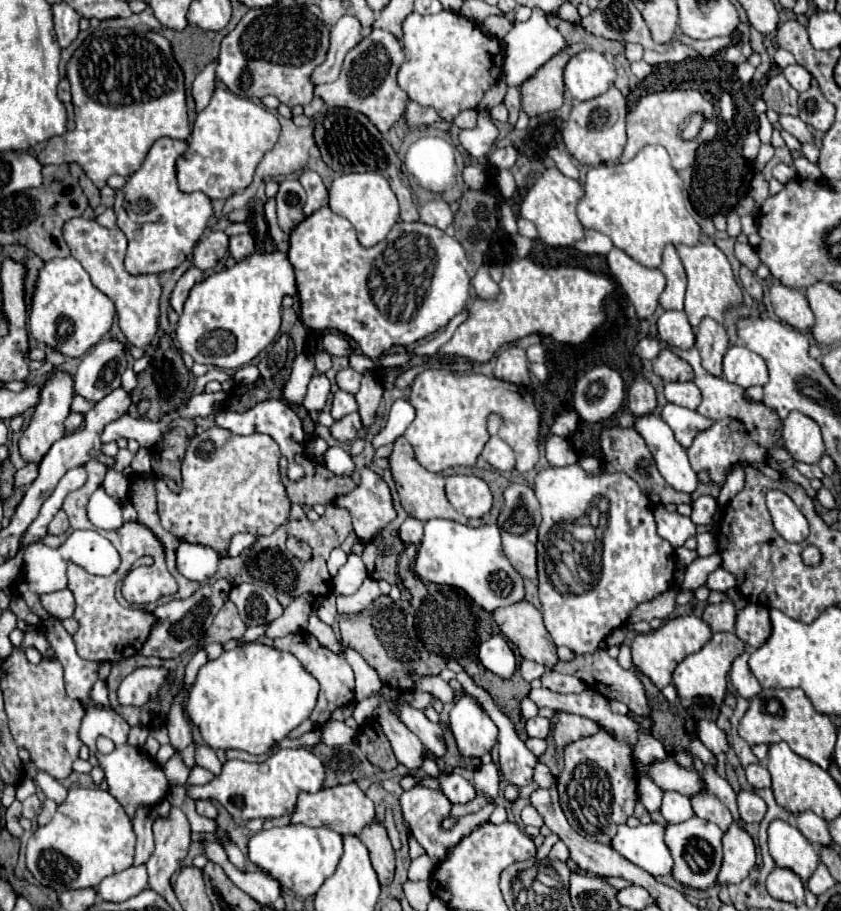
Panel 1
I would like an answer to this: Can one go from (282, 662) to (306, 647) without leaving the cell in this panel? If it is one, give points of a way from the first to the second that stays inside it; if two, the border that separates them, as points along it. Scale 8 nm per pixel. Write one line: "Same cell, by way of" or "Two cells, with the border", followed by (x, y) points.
Two cells, with the border (272, 644), (279, 651), (293, 653), (301, 662), (301, 665), (317, 679), (320, 691), (316, 706)

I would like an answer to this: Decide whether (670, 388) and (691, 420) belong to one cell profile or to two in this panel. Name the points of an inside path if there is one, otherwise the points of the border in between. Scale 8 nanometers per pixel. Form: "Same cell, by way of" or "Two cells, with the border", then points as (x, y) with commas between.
Two cells, with the border (668, 402), (675, 403), (675, 405), (682, 405), (683, 407), (686, 407), (687, 409), (692, 409), (693, 411), (697, 410)

